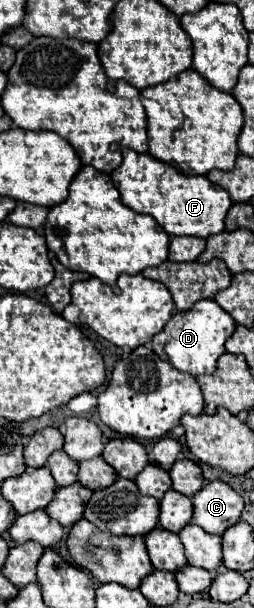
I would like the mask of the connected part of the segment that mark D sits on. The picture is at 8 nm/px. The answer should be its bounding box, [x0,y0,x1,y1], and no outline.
[153,300,235,376]

